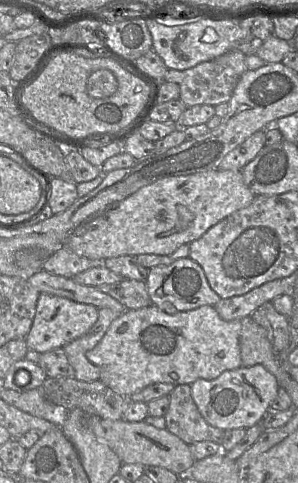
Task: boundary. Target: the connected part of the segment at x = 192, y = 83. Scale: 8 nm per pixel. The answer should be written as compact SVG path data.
M232 49L213 60L199 63L186 70L168 69L164 81L179 85L179 99L186 107L202 104L216 106L228 103L238 80L247 71L245 57L246 55L239 49Z

